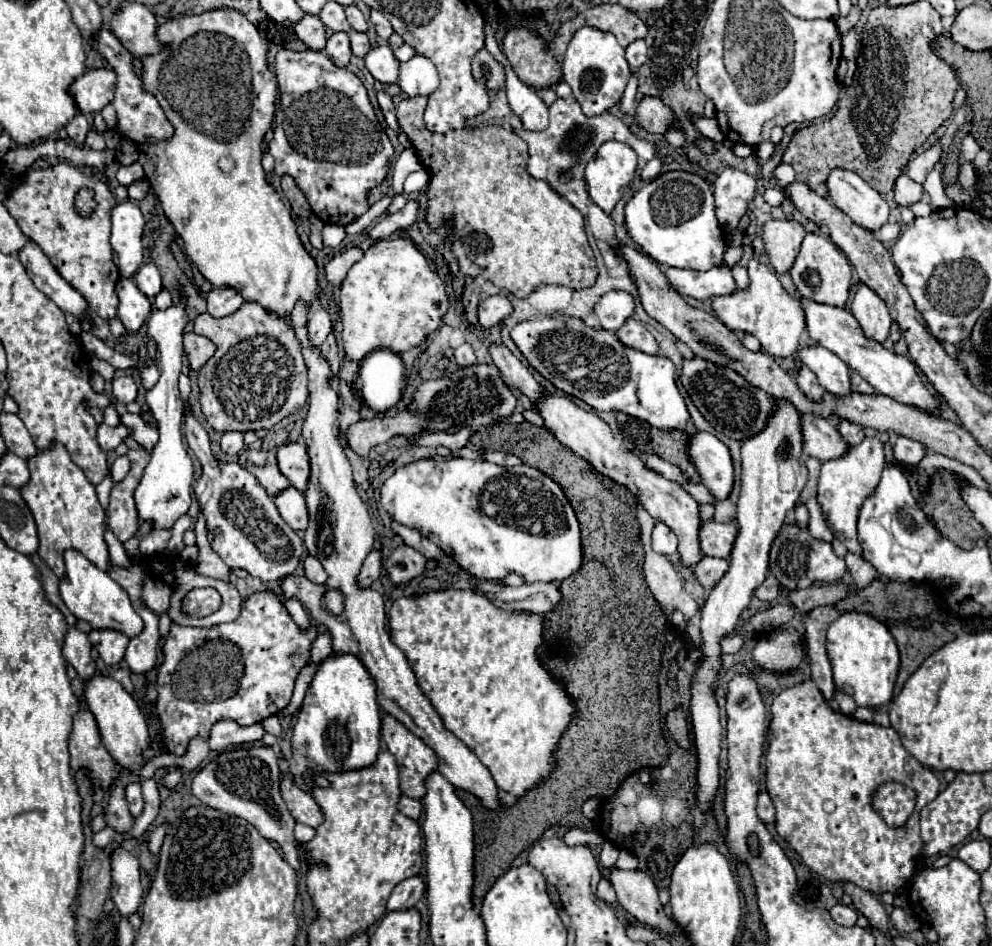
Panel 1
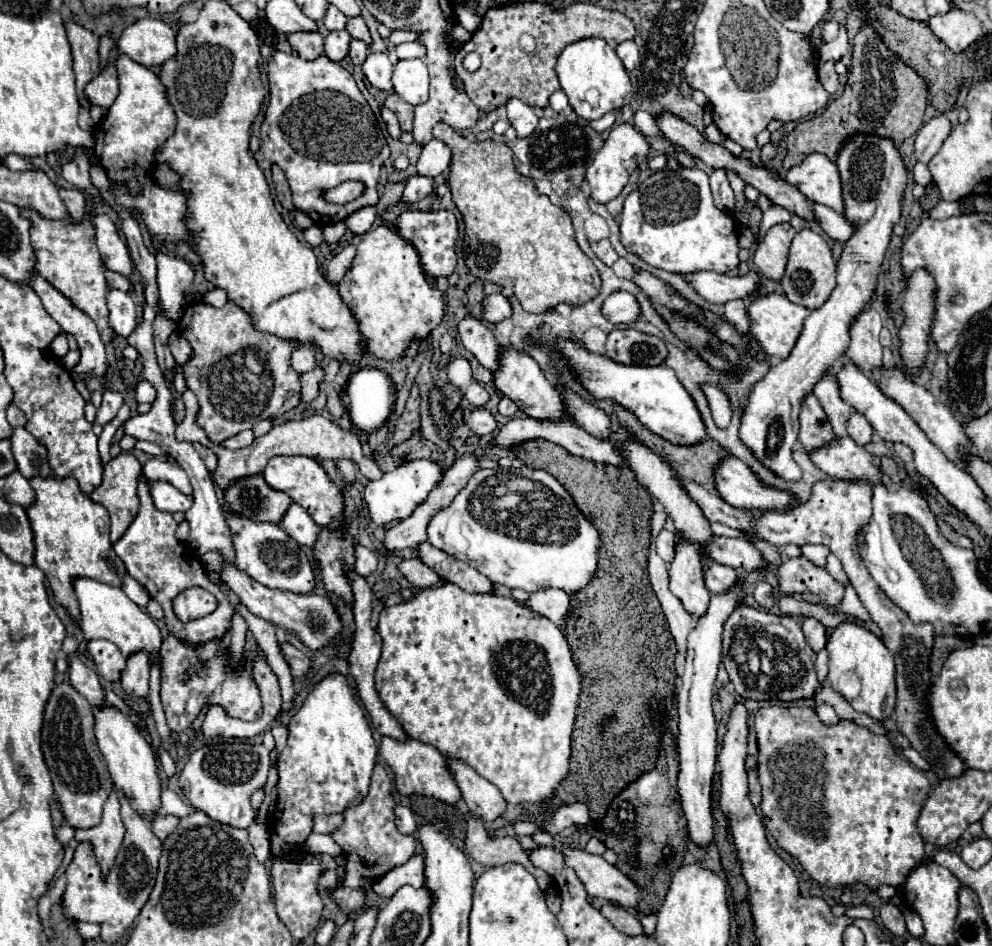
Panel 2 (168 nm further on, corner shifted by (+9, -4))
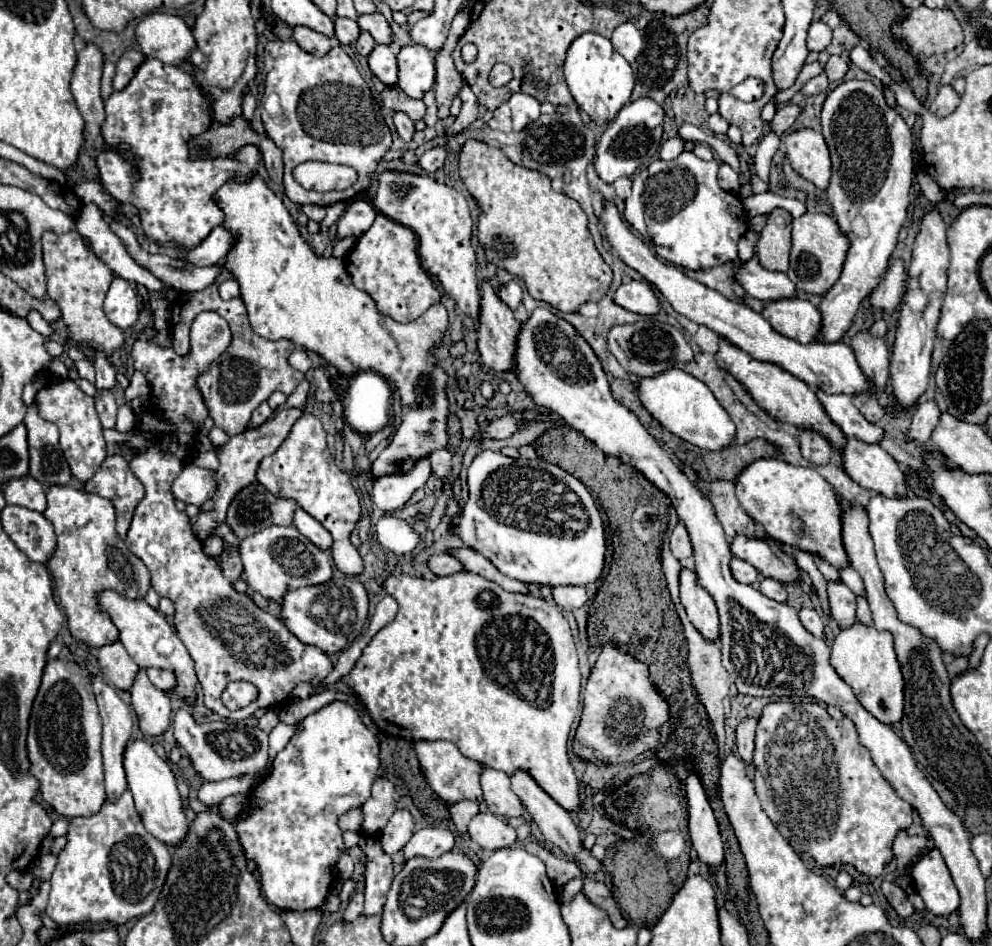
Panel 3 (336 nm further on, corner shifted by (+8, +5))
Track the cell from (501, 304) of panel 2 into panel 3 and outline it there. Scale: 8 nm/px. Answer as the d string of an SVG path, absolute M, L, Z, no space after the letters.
M509 281L509 283L501 285L497 295L499 295L499 299L503 303L507 303L507 307L511 307L515 311L519 307L519 303L521 303L521 285L517 281Z

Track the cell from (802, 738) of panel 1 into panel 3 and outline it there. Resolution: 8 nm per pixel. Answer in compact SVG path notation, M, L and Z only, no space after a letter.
M777 701L763 707L755 737L755 775L761 779L757 795L779 833L795 851L809 853L819 865L853 865L867 877L877 877L893 859L893 841L899 831L913 823L913 807L903 801L873 763L869 751L859 743L851 719L833 719L819 703Z

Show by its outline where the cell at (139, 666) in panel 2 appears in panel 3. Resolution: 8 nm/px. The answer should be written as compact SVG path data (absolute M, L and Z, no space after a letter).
M139 669L135 675L135 681L129 689L133 709L139 715L141 731L147 739L153 739L155 735L161 735L169 723L171 723L171 705L167 693L161 693L155 689L155 685L149 681L145 669Z

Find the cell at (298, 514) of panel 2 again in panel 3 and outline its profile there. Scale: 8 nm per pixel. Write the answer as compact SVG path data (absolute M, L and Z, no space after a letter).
M297 507L295 511L295 519L293 519L293 525L297 527L297 531L301 535L305 535L311 543L315 543L319 549L329 549L333 539L331 539L331 533L317 521L313 519L307 511L303 511L301 507Z

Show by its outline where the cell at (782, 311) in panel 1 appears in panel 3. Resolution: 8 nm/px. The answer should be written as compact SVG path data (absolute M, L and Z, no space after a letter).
M795 297L769 301L761 315L771 323L777 333L795 339L797 343L811 343L819 335L821 313L805 299Z

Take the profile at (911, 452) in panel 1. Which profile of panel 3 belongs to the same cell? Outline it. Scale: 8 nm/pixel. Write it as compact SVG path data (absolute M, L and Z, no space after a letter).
M927 401L927 403L919 405L919 409L913 415L913 421L909 425L909 431L907 431L905 439L927 443L931 439L931 431L935 429L935 425L939 421L939 415L941 415L941 411L933 401Z

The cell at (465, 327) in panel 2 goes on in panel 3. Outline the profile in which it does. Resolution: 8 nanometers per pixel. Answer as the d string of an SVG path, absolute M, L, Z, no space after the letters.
M385 171L377 177L379 187L373 197L373 205L389 219L415 231L419 239L419 259L423 269L437 277L443 289L453 297L463 315L477 319L481 307L481 295L475 279L475 251L471 247L473 221L469 215L467 199L431 177L419 177L409 173Z

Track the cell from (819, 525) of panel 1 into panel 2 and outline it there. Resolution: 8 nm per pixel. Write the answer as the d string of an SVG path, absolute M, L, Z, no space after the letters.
M802 546L802 556L806 556L812 564L818 564L820 568L826 566L826 556L830 554L830 550L826 546Z

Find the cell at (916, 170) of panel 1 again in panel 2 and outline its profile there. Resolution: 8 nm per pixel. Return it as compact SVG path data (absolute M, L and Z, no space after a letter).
M944 114L934 116L932 120L928 120L916 134L916 158L918 162L928 164L932 160L932 156L938 152L938 148L944 144L944 140L948 138L952 130L950 120Z

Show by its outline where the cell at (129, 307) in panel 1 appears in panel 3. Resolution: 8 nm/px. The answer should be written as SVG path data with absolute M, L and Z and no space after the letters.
M121 277L113 279L113 283L107 291L107 297L105 297L105 315L119 329L127 329L137 323L139 299L137 299L135 287L129 281L125 281Z

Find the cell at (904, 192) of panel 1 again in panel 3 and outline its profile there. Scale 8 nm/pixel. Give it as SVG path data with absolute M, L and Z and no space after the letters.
M919 171L919 173L917 173L917 183L919 183L923 195L925 195L931 203L939 203L939 201L945 199L945 193L941 191L941 187L939 187L927 173Z

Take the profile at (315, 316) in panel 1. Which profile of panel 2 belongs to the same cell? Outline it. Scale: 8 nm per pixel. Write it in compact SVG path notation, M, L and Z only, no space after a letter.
M300 344L294 350L294 354L292 354L292 368L298 374L310 372L310 370L316 368L316 362L314 362L314 346L312 344Z

